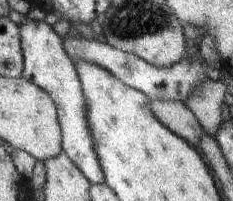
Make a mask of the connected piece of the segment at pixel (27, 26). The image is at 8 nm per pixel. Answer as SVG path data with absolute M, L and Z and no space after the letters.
M30 17L23 18L22 23L19 25L19 31L23 50L23 76L32 81L38 88L47 92L54 101L61 128L61 147L63 151L92 185L104 183L105 176L100 168L87 125L85 113L87 102L81 89L76 66L63 47L61 36L45 21L35 21Z

